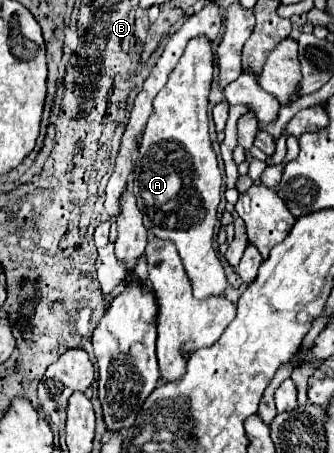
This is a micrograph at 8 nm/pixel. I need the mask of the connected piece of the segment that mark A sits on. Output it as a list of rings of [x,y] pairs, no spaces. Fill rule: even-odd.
[[[203,36],[191,40],[167,84],[155,96],[155,112],[139,142],[135,180],[131,184],[145,228],[177,246],[195,298],[223,296],[227,286],[223,266],[213,248],[213,228],[221,200],[221,170],[207,130],[207,94],[213,70],[211,42],[203,40]]]

